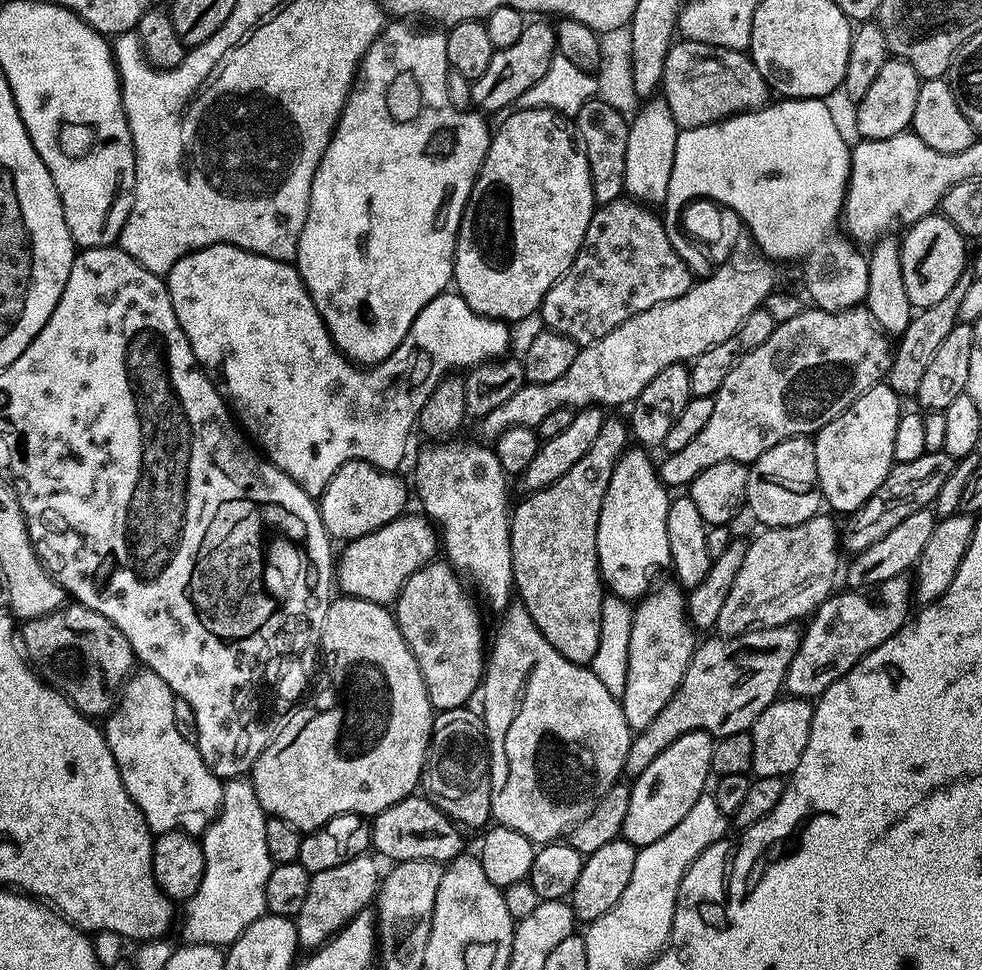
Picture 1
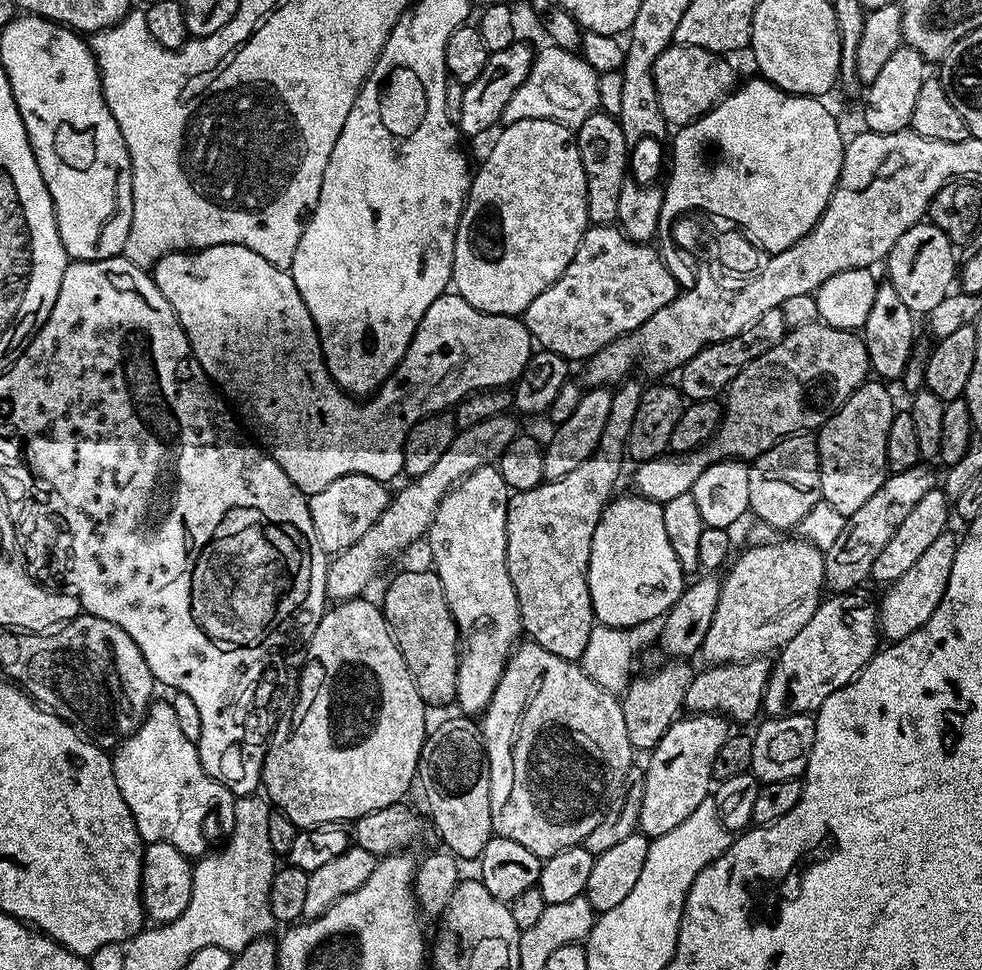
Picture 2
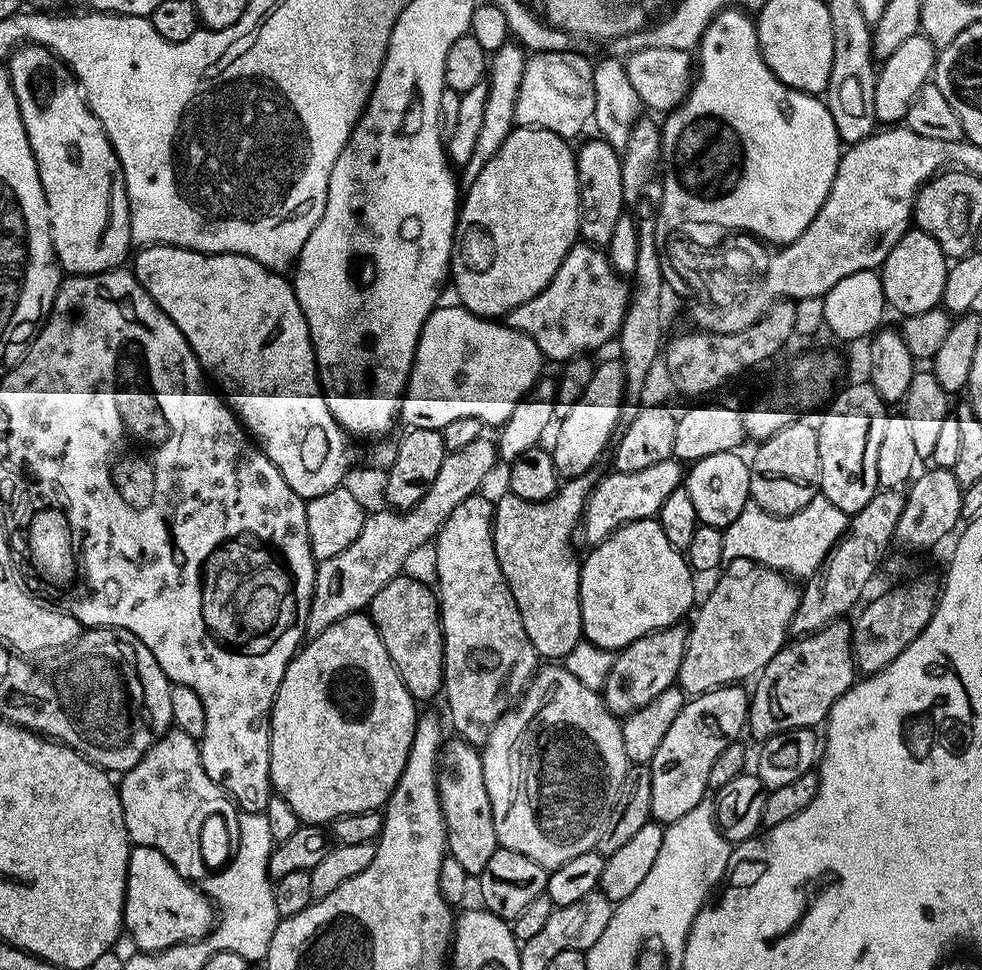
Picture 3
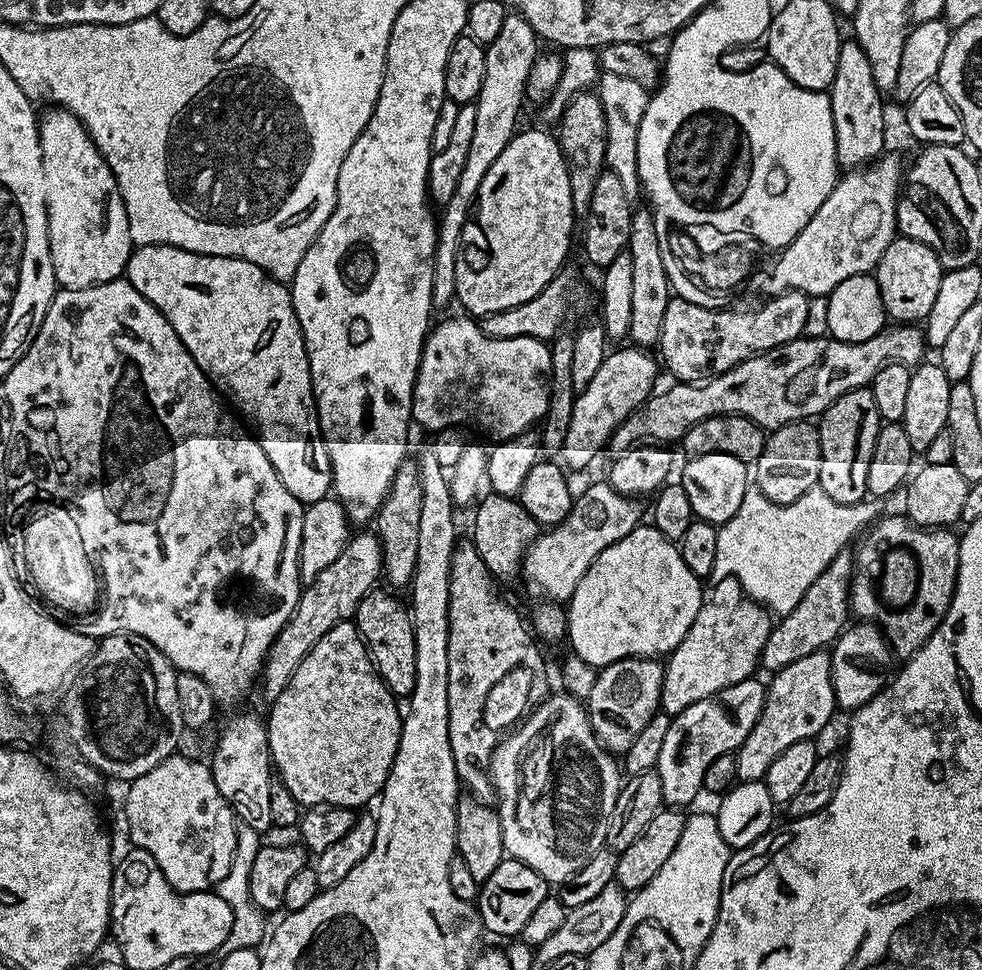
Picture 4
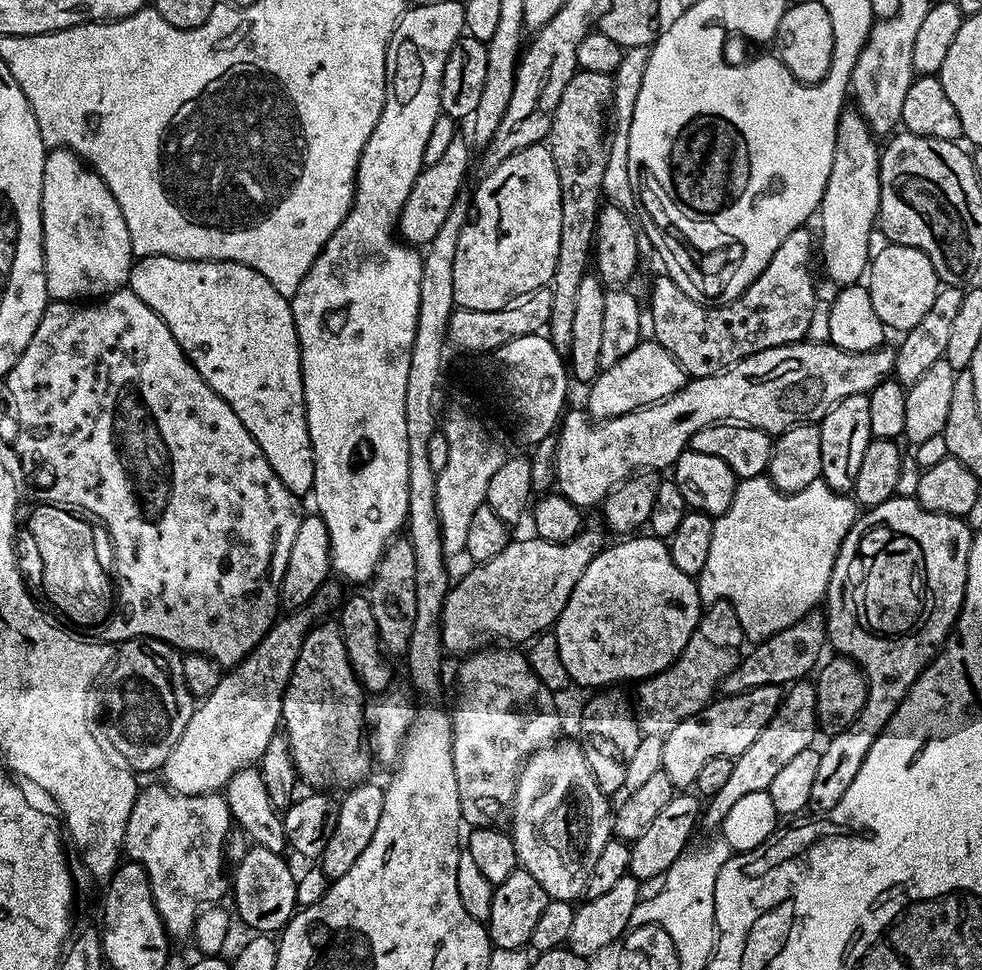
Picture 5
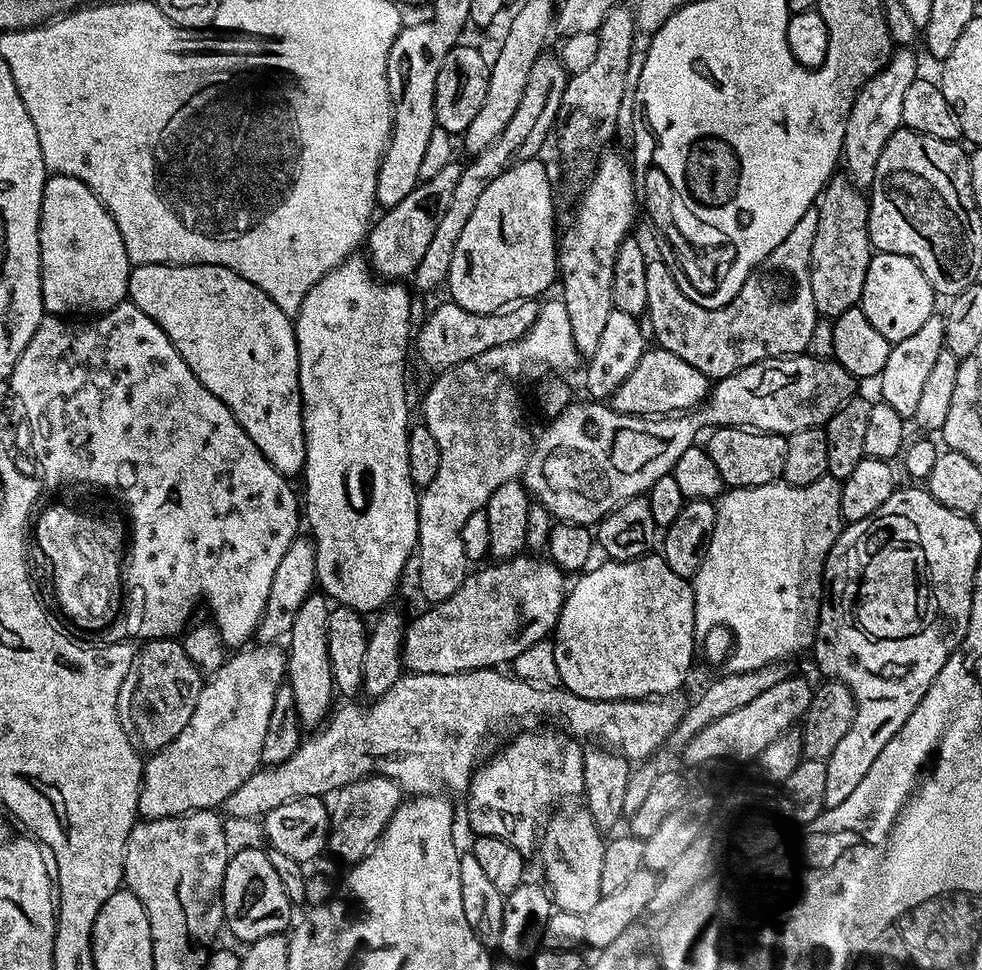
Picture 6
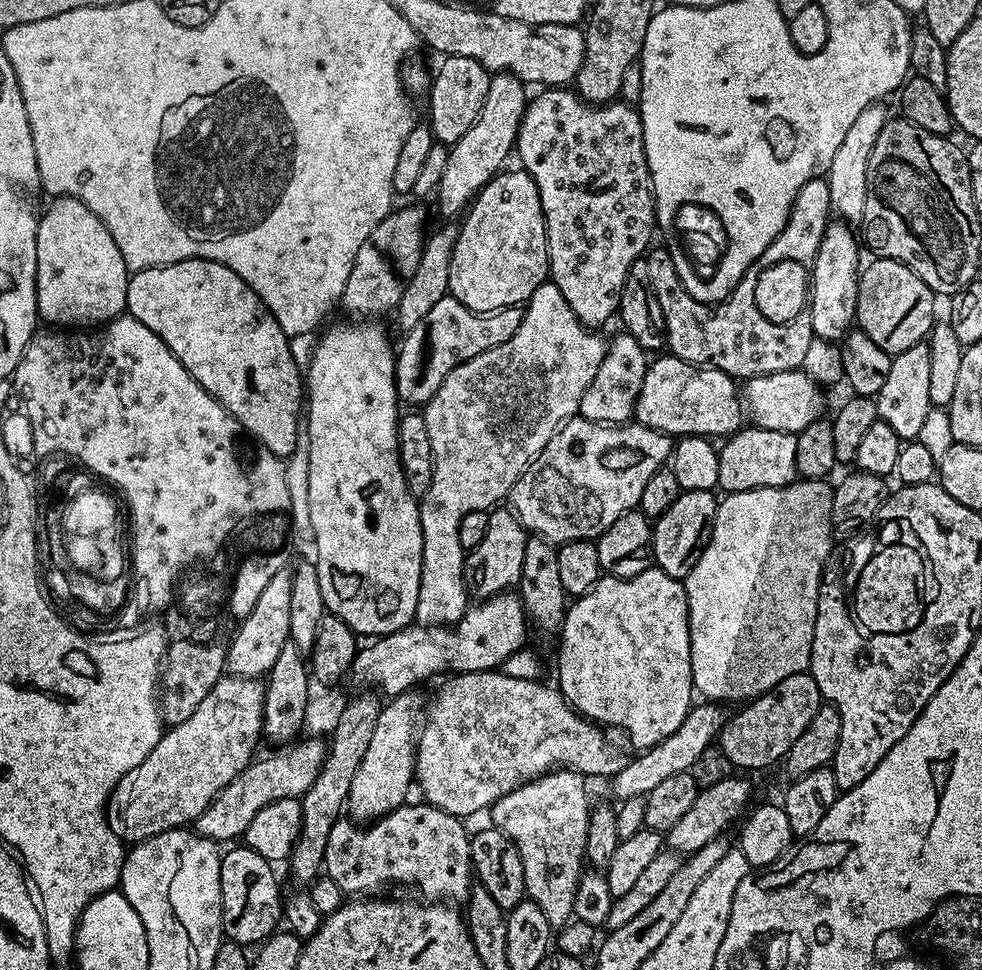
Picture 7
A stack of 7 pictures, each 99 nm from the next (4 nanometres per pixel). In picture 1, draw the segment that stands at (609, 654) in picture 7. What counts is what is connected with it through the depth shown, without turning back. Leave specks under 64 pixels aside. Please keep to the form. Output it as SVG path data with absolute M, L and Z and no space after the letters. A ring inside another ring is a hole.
M632 446L616 461L598 514L600 578L611 595L629 602L647 596L657 583L660 568L667 569L672 563L670 538L666 538L670 492L661 482L654 460L652 464L647 455L651 456L643 447Z

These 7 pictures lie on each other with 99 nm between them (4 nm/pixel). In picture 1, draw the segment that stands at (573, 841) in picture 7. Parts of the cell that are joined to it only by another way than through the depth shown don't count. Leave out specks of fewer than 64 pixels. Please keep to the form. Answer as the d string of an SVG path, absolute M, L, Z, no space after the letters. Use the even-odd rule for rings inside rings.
M432 442L420 452L420 457L416 460L416 488L414 484L414 492L420 495L420 504L423 515L427 519L434 522L438 529L438 540L442 545L442 552L445 552L447 563L451 564L456 569L461 577L470 579L476 583L478 591L484 595L484 600L490 607L496 611L496 614L503 613L504 609L508 607L510 601L514 596L514 585L512 583L512 547L510 546L510 503L508 504L508 483L509 477L502 470L502 462L498 462L495 451L491 447L480 444L452 444L456 442Z

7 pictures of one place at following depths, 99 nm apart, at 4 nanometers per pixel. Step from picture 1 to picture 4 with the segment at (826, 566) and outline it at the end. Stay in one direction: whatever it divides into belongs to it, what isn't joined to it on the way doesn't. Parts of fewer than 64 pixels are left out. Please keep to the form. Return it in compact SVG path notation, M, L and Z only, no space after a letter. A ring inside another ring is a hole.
M716 580L714 586L716 589L701 603L686 638L664 664L660 708L669 717L702 698L710 698L710 694L718 694L718 690L726 690L726 686L734 686L734 682L749 679L755 673L752 671L757 671L766 638L773 630L774 620L768 609L742 598L737 580Z

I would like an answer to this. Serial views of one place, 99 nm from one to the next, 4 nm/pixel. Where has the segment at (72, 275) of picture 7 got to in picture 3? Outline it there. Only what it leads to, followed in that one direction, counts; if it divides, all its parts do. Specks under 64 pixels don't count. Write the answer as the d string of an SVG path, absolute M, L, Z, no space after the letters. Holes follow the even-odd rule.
M25 43L7 57L6 67L12 80L18 110L22 114L30 150L36 159L42 190L46 194L52 223L52 248L56 252L57 264L65 273L73 276L93 276L121 267L129 259L128 248L133 247L128 195L124 189L122 166L106 130L102 130L102 122L98 122L98 118L88 109L79 83L68 65L50 49L40 44Z

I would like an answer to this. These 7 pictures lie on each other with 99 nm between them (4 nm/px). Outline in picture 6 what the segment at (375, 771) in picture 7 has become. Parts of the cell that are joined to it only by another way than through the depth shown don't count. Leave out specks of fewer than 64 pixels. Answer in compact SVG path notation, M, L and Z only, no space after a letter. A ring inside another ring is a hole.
M366 776L340 789L333 800L336 801L330 804L327 851L351 866L368 855L384 833L394 810L402 803L402 789L385 776Z

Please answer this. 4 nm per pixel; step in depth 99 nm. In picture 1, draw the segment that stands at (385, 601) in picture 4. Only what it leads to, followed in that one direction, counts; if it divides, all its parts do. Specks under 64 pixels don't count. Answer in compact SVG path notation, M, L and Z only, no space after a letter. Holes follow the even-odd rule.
M436 563L425 564L404 583L394 601L394 615L418 662L433 709L445 712L465 707L475 692L477 695L486 667L486 640L484 644L484 624L464 589L465 581L451 564Z

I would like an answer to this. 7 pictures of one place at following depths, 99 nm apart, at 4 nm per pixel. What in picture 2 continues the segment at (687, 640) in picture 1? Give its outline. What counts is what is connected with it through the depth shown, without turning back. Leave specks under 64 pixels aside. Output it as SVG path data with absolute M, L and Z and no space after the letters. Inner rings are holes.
M664 662L661 668L653 670L649 676L637 675L623 693L626 735L630 738L633 749L651 750L666 734L668 727L681 715L684 708L686 690L694 675L694 668L688 662Z

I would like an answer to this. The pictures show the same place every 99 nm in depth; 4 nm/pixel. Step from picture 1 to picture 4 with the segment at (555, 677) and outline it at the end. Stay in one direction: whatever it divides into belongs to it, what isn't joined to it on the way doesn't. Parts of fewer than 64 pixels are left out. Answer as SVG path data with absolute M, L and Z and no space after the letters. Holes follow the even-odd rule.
M559 695L542 701L537 708L535 705L523 717L519 727L501 739L492 755L490 769L494 796L500 799L498 811L505 853L511 859L526 862L530 870L538 870L538 874L542 874L542 878L552 886L565 884L571 876L578 874L578 870L582 870L582 866L586 866L590 858L594 858L594 854L598 854L600 848L605 847L608 827L622 787L621 765L596 737L585 705L575 696ZM524 748L532 749L524 760L524 785L516 800L516 760L523 758Z

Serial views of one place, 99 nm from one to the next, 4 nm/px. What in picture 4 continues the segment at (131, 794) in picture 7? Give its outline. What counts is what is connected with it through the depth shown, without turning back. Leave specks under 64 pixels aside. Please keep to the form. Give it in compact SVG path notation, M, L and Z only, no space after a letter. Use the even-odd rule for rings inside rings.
M368 532L361 536L353 535L342 554L338 554L338 559L331 566L326 566L326 570L322 570L322 574L318 574L318 578L301 591L294 614L290 614L286 626L282 626L278 638L270 646L268 657L264 659L262 684L264 680L264 692L268 698L275 698L286 690L286 682L294 678L294 670L298 670L302 658L306 658L318 642L322 642L322 634L330 634L338 622L352 620L360 599L377 587L376 579L381 579L384 559L380 537Z

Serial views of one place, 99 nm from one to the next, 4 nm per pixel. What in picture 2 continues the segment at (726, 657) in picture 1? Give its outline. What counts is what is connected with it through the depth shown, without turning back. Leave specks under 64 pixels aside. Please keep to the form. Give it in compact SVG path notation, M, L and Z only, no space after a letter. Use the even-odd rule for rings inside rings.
M753 658L723 666L708 666L705 672L697 671L686 690L684 708L692 714L710 712L732 722L752 720L756 715L761 715L770 671L769 661L766 661L764 658Z

